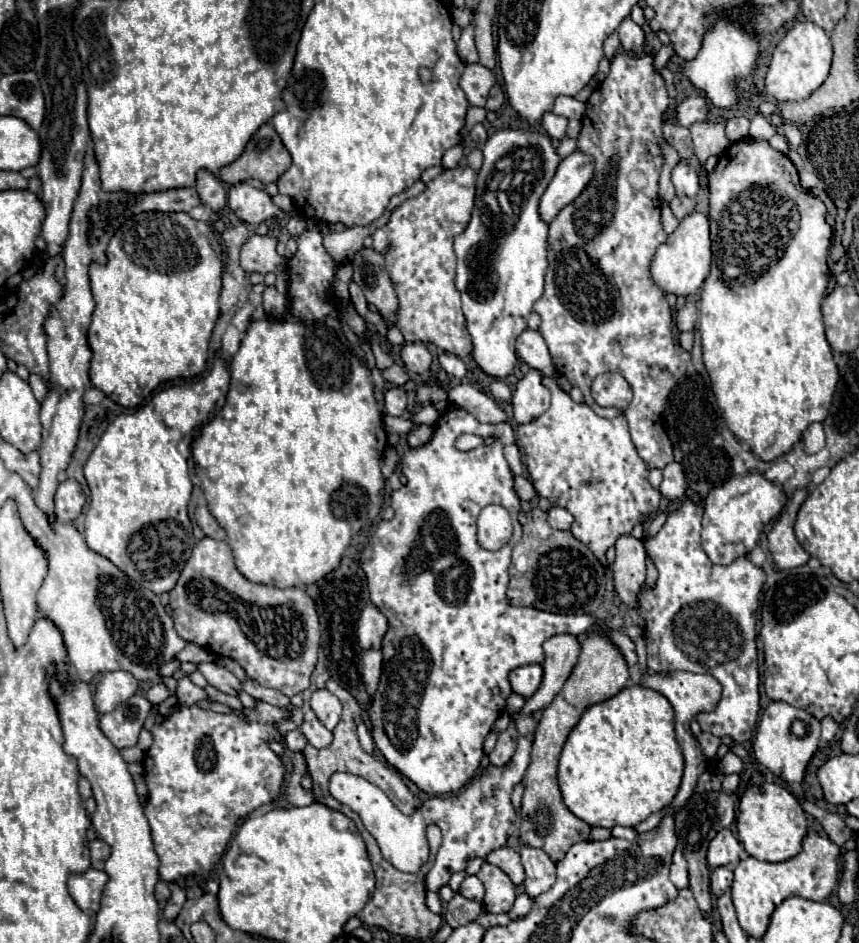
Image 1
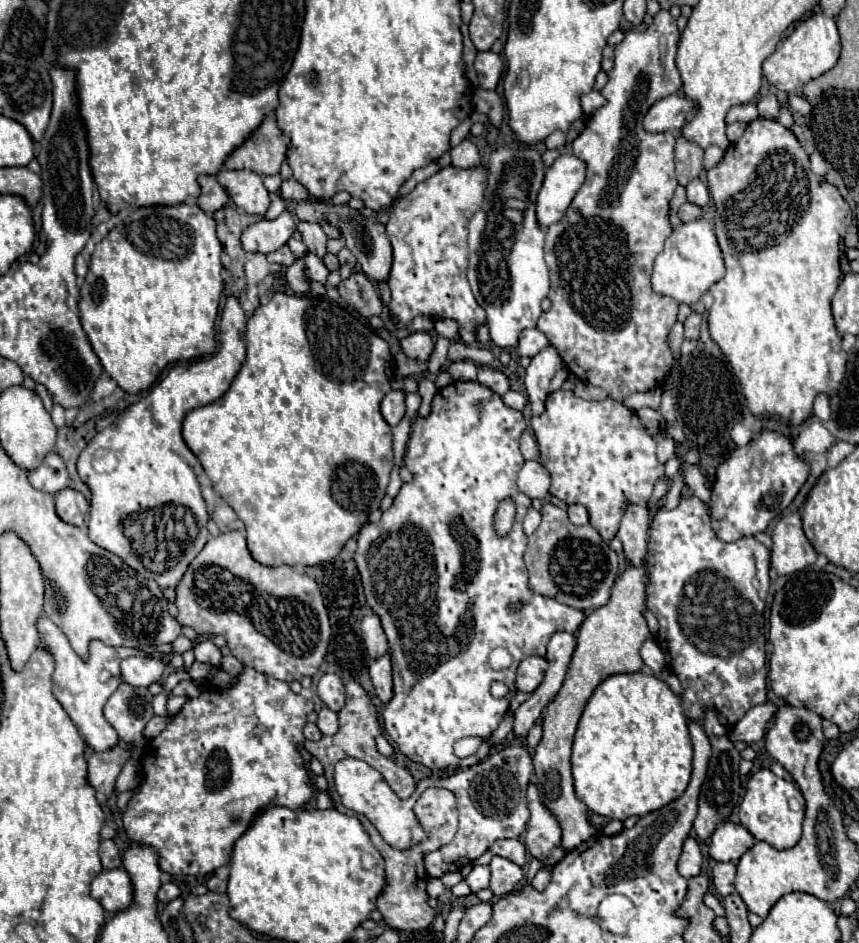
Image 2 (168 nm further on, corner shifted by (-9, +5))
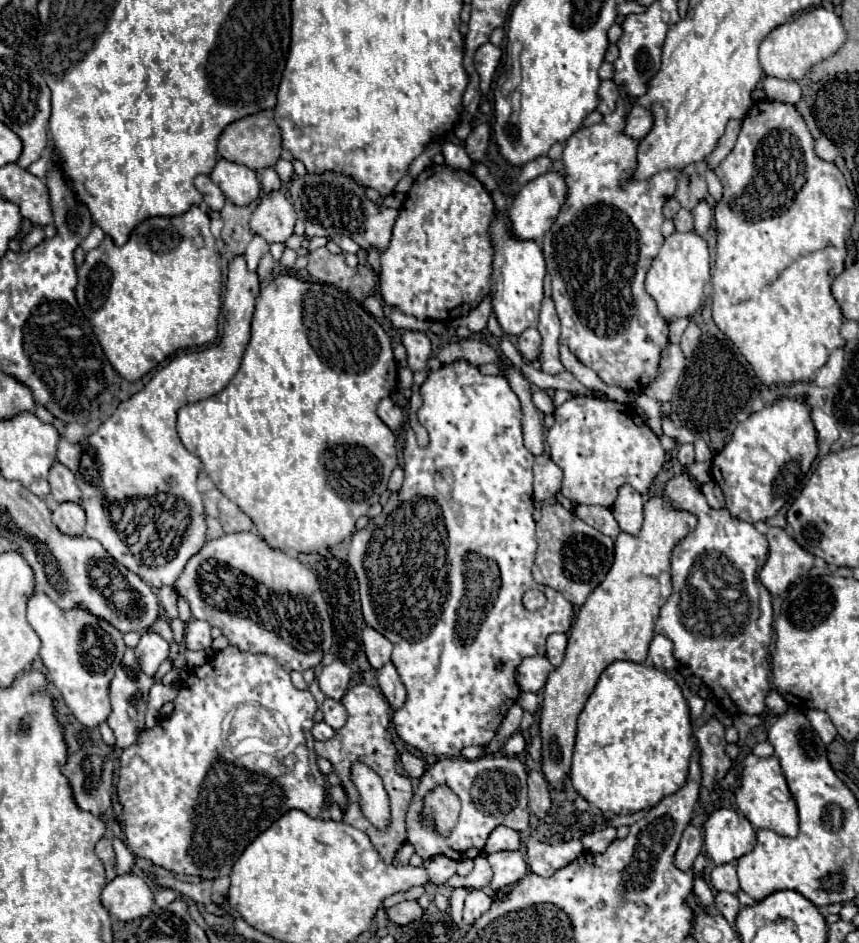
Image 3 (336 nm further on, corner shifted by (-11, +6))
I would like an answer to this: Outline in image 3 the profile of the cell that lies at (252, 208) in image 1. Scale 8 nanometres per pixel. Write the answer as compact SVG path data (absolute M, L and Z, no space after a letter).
M219 159L209 177L221 187L223 195L231 199L235 205L249 205L261 193L255 171L245 165L231 163L227 159Z

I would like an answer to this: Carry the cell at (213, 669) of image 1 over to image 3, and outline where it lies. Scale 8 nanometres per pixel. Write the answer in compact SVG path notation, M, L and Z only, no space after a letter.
M191 617L187 621L183 641L185 641L185 647L191 651L209 649L211 647L211 625L207 625L207 621L199 621Z

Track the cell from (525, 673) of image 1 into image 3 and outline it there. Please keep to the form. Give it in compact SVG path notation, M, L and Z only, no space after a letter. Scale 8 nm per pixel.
M527 657L517 667L517 683L521 691L539 693L553 671L553 665L547 661L547 657Z

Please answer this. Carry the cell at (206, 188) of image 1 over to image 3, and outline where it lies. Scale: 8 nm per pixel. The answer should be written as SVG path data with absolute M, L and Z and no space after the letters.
M197 175L197 177L195 177L195 187L197 187L197 191L203 195L203 201L209 205L209 209L213 209L213 211L221 211L221 209L223 209L225 195L223 195L223 191L209 179L209 175Z

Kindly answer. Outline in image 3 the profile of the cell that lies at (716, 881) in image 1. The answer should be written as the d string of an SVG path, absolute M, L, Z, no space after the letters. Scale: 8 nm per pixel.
M725 863L717 865L711 871L711 885L715 891L727 891L727 893L737 893L739 891L739 881L737 881L737 869L735 863Z

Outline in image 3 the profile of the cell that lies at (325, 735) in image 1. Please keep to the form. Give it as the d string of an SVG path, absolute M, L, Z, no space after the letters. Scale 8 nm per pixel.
M325 699L325 703L321 705L321 711L325 715L325 723L331 725L333 729L341 729L345 725L345 721L347 721L347 711L345 711L341 701Z

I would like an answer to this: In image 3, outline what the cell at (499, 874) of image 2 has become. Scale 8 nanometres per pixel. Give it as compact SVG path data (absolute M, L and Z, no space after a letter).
M497 851L497 853L487 855L487 859L493 867L491 887L495 891L517 883L527 873L527 863L525 863L521 851Z

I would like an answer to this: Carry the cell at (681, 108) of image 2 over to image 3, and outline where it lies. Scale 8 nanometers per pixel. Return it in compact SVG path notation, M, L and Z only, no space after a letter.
M635 105L629 109L629 113L625 117L625 131L623 133L627 133L629 137L639 141L641 137L645 137L649 133L651 125L653 125L653 115L647 109Z

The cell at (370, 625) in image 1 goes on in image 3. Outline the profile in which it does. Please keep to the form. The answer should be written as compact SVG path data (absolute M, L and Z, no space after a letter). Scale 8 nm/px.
M371 627L363 629L363 647L365 647L365 655L375 671L379 671L387 661L391 661L393 643Z

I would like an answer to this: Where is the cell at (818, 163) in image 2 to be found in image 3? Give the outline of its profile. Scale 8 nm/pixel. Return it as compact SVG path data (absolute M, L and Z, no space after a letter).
M827 137L817 139L815 151L817 151L817 155L819 155L821 159L825 159L825 161L835 161L835 157L837 157L837 153L839 153L837 145L835 145L831 139L827 139Z

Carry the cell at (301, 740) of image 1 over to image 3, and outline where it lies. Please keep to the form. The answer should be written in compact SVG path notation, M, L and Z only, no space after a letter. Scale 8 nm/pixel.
M321 721L321 723L315 723L315 727L313 727L311 733L313 733L313 737L317 741L327 741L327 739L331 739L335 735L335 729L329 727L325 721Z

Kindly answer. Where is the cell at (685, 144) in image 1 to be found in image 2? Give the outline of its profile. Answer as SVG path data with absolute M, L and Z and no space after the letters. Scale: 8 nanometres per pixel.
M677 132L675 142L675 168L681 186L699 178L703 170L703 148L695 142L689 142L687 138L681 138L681 132Z

